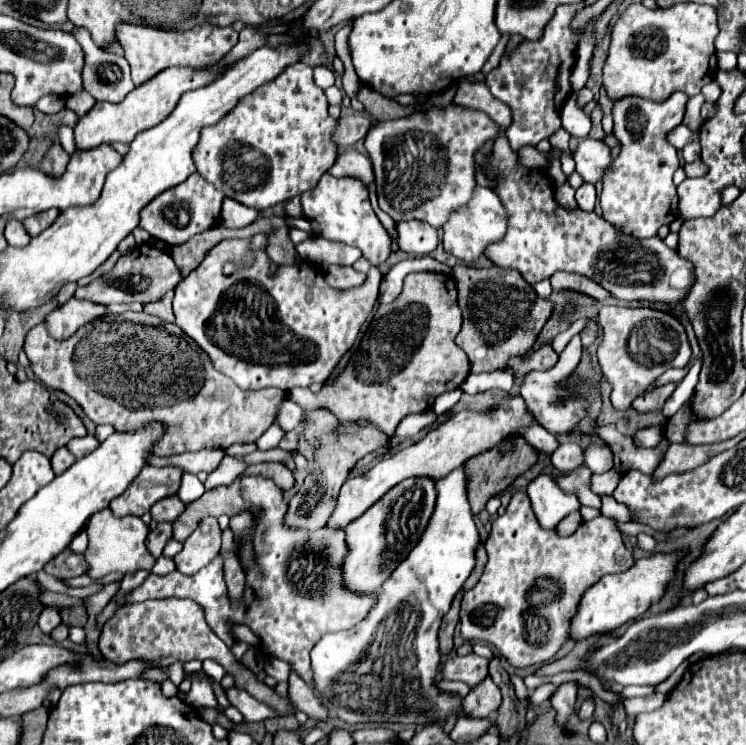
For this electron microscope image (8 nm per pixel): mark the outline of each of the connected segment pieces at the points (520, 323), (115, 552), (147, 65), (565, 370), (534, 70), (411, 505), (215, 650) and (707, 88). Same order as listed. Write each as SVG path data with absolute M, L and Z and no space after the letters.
M455 265L451 275L459 293L457 305L463 313L463 327L455 343L467 353L471 373L503 369L507 357L531 351L539 331L553 313L549 299L537 297L535 289L515 269Z
M103 509L95 513L87 523L87 535L89 535L89 547L85 549L85 561L89 563L89 577L101 579L103 575L111 571L121 573L133 573L137 569L151 569L155 565L155 557L145 547L145 539L149 535L149 525L145 525L137 517L111 517L109 509Z
M199 23L191 31L173 31L157 29L147 25L117 25L115 41L123 49L123 57L131 65L131 77L135 85L149 81L153 75L167 67L195 67L203 69L223 59L227 51L237 45L237 33L233 29L223 29L211 23Z
M575 335L571 339L571 343L563 349L563 353L553 369L549 369L547 373L531 371L523 379L521 397L525 399L527 411L549 433L571 433L579 425L579 421L585 419L585 415L589 411L589 401L585 401L577 395L577 385L567 385L567 381L573 375L579 361L581 361L581 339L579 339L579 335Z
M583 1L575 5L561 5L539 41L523 41L509 57L503 55L499 67L487 75L487 85L493 97L507 103L513 111L513 123L507 129L507 139L515 151L523 145L537 145L561 127L561 105L571 93L569 75L575 67L579 39L585 33L585 29L573 33L571 19L583 7Z
M409 477L385 493L359 519L345 527L349 555L343 563L345 585L359 593L375 593L393 569L417 545L435 507L435 481L431 477Z
M169 597L169 599L149 599L143 603L121 605L115 611L115 615L105 621L101 629L99 651L107 661L117 665L127 663L131 659L139 659L147 665L169 667L175 661L187 663L191 659L199 659L199 661L213 659L213 661L219 661L223 667L227 667L229 673L235 677L235 685L241 689L245 687L255 699L267 701L277 713L283 713L283 715L295 713L295 707L291 705L291 701L279 697L275 689L267 687L265 683L255 681L255 673L247 671L243 665L235 661L233 653L223 645L223 641L219 641L219 637L211 633L211 627L205 621L203 609L191 599Z
M713 80L702 88L702 93L706 102L715 102L721 95L721 88L718 83Z

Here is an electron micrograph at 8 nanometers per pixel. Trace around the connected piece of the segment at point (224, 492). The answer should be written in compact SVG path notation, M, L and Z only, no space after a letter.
M233 481L231 485L223 485L223 487L215 487L211 491L205 491L203 497L199 497L197 501L189 503L183 511L183 515L173 523L173 537L177 541L185 541L195 527L199 525L199 521L207 515L211 517L219 517L219 515L237 515L239 511L249 511L253 513L253 509L249 505L245 505L245 501L241 501L239 495L239 481Z

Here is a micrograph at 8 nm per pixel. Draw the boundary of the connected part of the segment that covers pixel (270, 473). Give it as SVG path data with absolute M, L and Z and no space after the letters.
M265 463L265 465L259 465L261 469L257 469L257 473L263 473L267 477L271 477L283 491L291 489L295 479L293 479L293 471L287 469L283 463Z

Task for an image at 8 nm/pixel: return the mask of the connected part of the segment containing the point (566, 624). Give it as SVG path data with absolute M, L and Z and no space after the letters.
M517 491L513 497L511 497L511 503L507 507L507 511L497 517L493 521L493 529L491 529L491 535L485 543L485 549L487 549L487 555L489 555L489 561L485 565L485 571L481 575L481 581L463 595L463 601L461 601L461 635L465 641L487 641L491 643L493 647L499 649L499 653L517 669L525 669L525 667L531 667L531 665L539 665L539 663L547 663L549 659L553 659L553 655L571 639L569 635L569 627L571 627L571 619L575 617L577 613L577 607L581 603L581 597L583 593L595 585L603 575L609 575L609 573L621 573L621 571L627 571L631 565L633 565L633 555L625 549L623 545L623 539L621 539L621 533L615 529L615 523L617 521L611 521L611 519L605 519L605 517L599 517L599 519L591 519L591 521L585 521L579 525L579 529L571 535L571 537L559 537L553 531L545 531L545 529L539 529L537 521L535 521L535 515L531 513L531 503L527 501L527 493L525 491Z

